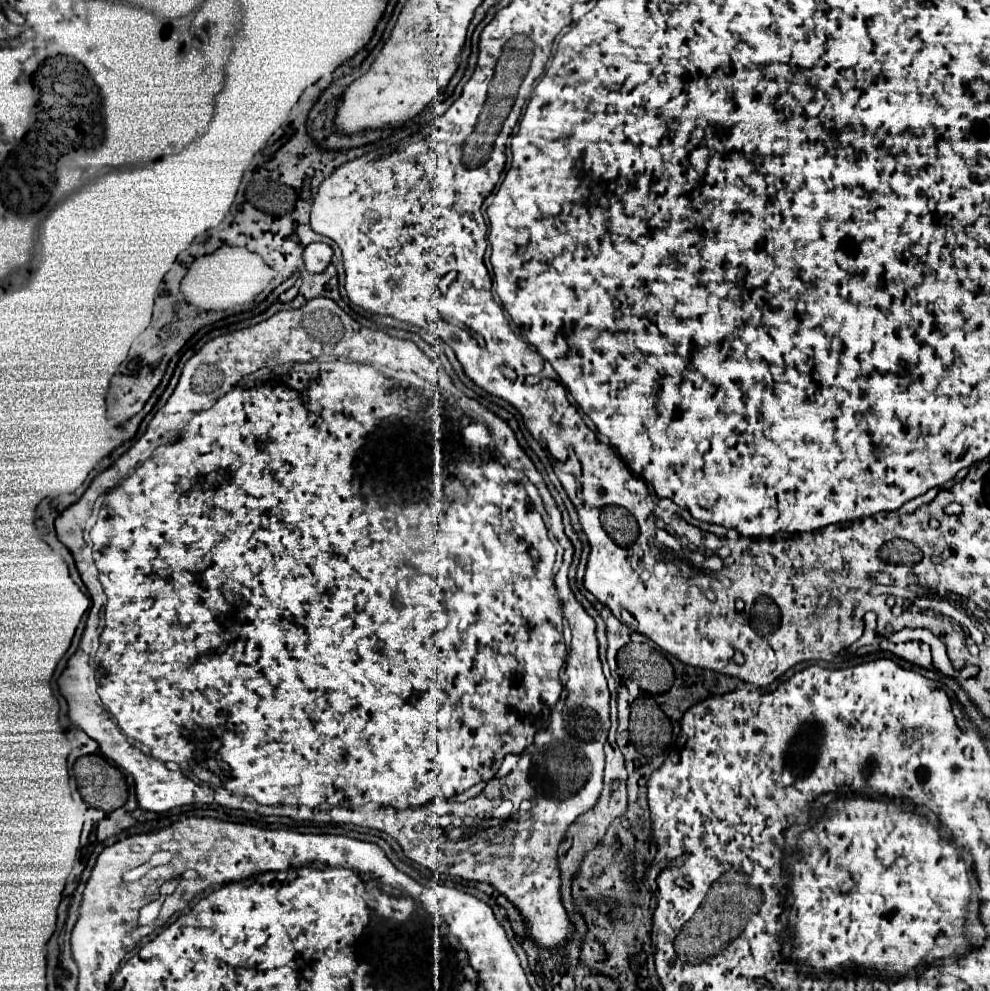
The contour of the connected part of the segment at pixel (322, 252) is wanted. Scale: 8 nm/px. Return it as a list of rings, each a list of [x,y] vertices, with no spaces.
[[[311,243],[305,247],[303,251],[303,261],[305,261],[305,267],[307,271],[311,273],[321,273],[327,269],[329,261],[331,261],[331,247],[327,243]]]

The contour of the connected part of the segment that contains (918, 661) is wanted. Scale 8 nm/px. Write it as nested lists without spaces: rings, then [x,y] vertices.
[[[891,643],[891,653],[895,653],[897,657],[901,657],[913,665],[933,669],[931,649],[925,643]]]

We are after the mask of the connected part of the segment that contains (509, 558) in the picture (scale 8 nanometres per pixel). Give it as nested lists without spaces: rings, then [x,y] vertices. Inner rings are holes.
[[[317,297],[317,299],[311,299],[311,301],[309,301],[309,303],[307,303],[307,305],[303,305],[303,307],[301,307],[301,309],[291,309],[291,311],[279,311],[279,313],[277,313],[277,315],[273,315],[273,317],[271,317],[271,319],[267,319],[267,321],[263,321],[263,323],[257,323],[257,325],[253,325],[253,327],[247,327],[247,329],[241,329],[241,331],[233,331],[233,333],[227,333],[227,335],[221,335],[221,337],[215,337],[215,339],[211,339],[211,341],[209,341],[209,343],[205,343],[205,345],[203,345],[203,347],[201,347],[201,349],[199,349],[199,351],[197,351],[197,353],[195,353],[195,355],[193,355],[193,357],[191,357],[191,359],[189,359],[189,361],[187,361],[187,363],[185,363],[185,369],[183,369],[183,373],[181,373],[181,377],[179,377],[179,383],[177,383],[177,387],[175,387],[175,391],[173,391],[173,395],[171,395],[171,397],[169,397],[169,401],[167,401],[167,405],[165,405],[165,407],[163,407],[163,409],[159,409],[159,411],[157,411],[157,415],[155,415],[155,417],[153,417],[153,421],[151,421],[151,423],[149,423],[149,427],[147,427],[147,431],[145,431],[145,435],[143,435],[143,437],[141,437],[141,439],[139,439],[139,441],[137,441],[137,443],[135,443],[135,445],[133,445],[133,447],[131,447],[131,449],[129,449],[129,451],[127,451],[127,453],[125,453],[125,455],[123,455],[123,457],[121,457],[121,459],[119,459],[119,461],[117,461],[117,463],[115,463],[115,465],[113,465],[113,467],[109,467],[109,469],[105,469],[105,471],[103,471],[103,473],[99,473],[99,475],[97,475],[97,477],[95,477],[95,479],[93,479],[93,483],[91,483],[91,485],[89,485],[89,489],[87,489],[87,491],[85,491],[85,495],[83,495],[83,497],[81,497],[81,499],[79,499],[79,501],[77,501],[77,503],[73,503],[73,505],[71,505],[71,507],[69,507],[69,509],[65,509],[65,511],[63,511],[63,513],[61,513],[61,515],[59,515],[59,517],[57,517],[57,521],[55,521],[55,529],[57,529],[57,537],[59,537],[59,541],[61,541],[61,543],[63,543],[63,545],[65,545],[65,547],[67,547],[67,549],[69,549],[69,551],[71,551],[71,555],[73,555],[73,559],[75,559],[75,563],[77,563],[77,569],[79,569],[79,573],[81,573],[81,579],[83,579],[83,583],[85,583],[85,587],[87,587],[87,591],[89,591],[89,595],[91,595],[91,609],[89,609],[89,619],[87,619],[87,627],[85,627],[85,633],[83,633],[83,639],[81,639],[81,645],[79,645],[79,649],[77,649],[77,653],[75,653],[75,655],[73,655],[73,657],[71,657],[71,659],[69,659],[69,661],[67,661],[67,667],[65,667],[65,671],[63,671],[63,675],[61,675],[61,677],[59,677],[59,681],[57,681],[57,683],[59,683],[59,689],[61,689],[61,693],[63,693],[63,697],[65,697],[65,699],[67,699],[67,703],[69,703],[69,719],[71,719],[71,723],[75,723],[75,725],[77,725],[77,727],[79,727],[79,729],[83,729],[83,731],[85,731],[85,733],[87,733],[87,735],[89,735],[89,737],[91,737],[91,739],[95,739],[95,741],[97,741],[97,743],[99,743],[99,749],[101,749],[101,753],[103,753],[103,755],[105,755],[105,757],[107,757],[107,759],[111,759],[111,761],[113,761],[113,763],[115,763],[115,765],[117,765],[117,767],[119,767],[119,769],[123,769],[123,771],[127,771],[127,773],[129,773],[129,775],[131,775],[131,777],[133,777],[133,781],[135,781],[135,795],[137,795],[137,803],[139,803],[139,807],[141,807],[141,809],[145,809],[145,811],[153,811],[153,813],[165,813],[165,811],[171,811],[171,809],[175,809],[175,807],[183,807],[183,805],[193,805],[193,803],[217,803],[217,805],[223,805],[223,807],[229,807],[229,809],[239,809],[239,799],[243,799],[243,797],[251,797],[251,799],[255,799],[255,801],[257,801],[257,803],[261,803],[261,805],[307,805],[307,807],[319,807],[319,805],[323,805],[323,803],[329,803],[329,805],[333,805],[333,807],[337,807],[337,809],[329,809],[329,811],[321,811],[321,809],[311,809],[311,813],[313,813],[313,815],[315,815],[315,817],[313,817],[313,819],[315,819],[315,821],[325,821],[325,823],[329,823],[329,821],[335,821],[335,823],[353,823],[353,825],[363,825],[363,827],[371,827],[371,829],[379,829],[379,831],[385,831],[385,833],[387,833],[387,835],[391,835],[391,837],[393,837],[393,839],[397,839],[397,843],[399,843],[399,845],[401,845],[401,849],[403,849],[403,853],[405,853],[405,855],[407,855],[407,857],[409,857],[409,859],[411,859],[411,861],[415,861],[415,863],[419,863],[419,865],[421,865],[421,866],[423,866],[423,867],[425,867],[425,868],[427,868],[427,869],[429,869],[429,870],[430,870],[430,871],[431,871],[431,872],[432,872],[432,873],[433,873],[433,874],[434,874],[434,875],[437,875],[437,876],[439,876],[439,875],[441,875],[441,876],[444,876],[444,875],[445,875],[445,876],[448,876],[448,875],[450,875],[450,876],[455,876],[455,877],[463,877],[463,879],[467,879],[467,881],[483,881],[483,883],[489,883],[489,885],[491,885],[491,887],[495,887],[495,889],[497,889],[497,891],[499,891],[499,893],[503,893],[503,895],[505,895],[505,897],[507,897],[507,899],[509,899],[509,901],[511,901],[511,903],[513,903],[513,905],[515,905],[515,907],[517,907],[517,909],[519,909],[519,913],[521,913],[521,917],[523,917],[523,923],[525,923],[525,927],[527,927],[527,937],[529,937],[529,939],[531,939],[531,941],[533,941],[533,943],[535,943],[535,945],[537,945],[537,947],[541,947],[541,949],[551,949],[551,951],[559,951],[559,953],[561,953],[561,955],[565,955],[565,947],[567,947],[567,945],[569,945],[569,943],[571,943],[571,939],[573,939],[573,935],[575,935],[575,925],[573,925],[573,921],[571,921],[571,919],[569,919],[569,913],[567,913],[567,909],[565,909],[565,907],[563,907],[563,901],[561,901],[561,871],[559,871],[559,861],[557,861],[557,849],[559,849],[559,845],[561,845],[561,841],[563,841],[563,839],[565,839],[565,833],[567,833],[567,829],[569,829],[569,827],[571,827],[571,823],[575,823],[575,819],[577,819],[577,817],[579,817],[579,815],[583,815],[583,813],[587,813],[587,811],[589,811],[589,809],[593,809],[593,805],[595,805],[595,803],[597,803],[597,799],[599,799],[599,795],[601,795],[601,789],[603,789],[603,763],[605,763],[605,753],[603,753],[603,745],[605,745],[605,741],[607,741],[607,731],[609,731],[609,725],[611,725],[611,723],[609,723],[609,689],[607,689],[607,679],[605,679],[605,675],[603,675],[603,671],[601,671],[601,661],[599,661],[599,653],[597,653],[597,647],[599,647],[599,645],[597,645],[597,639],[595,639],[595,621],[593,621],[593,619],[591,619],[591,617],[589,617],[589,615],[587,615],[587,613],[585,613],[585,609],[583,609],[583,607],[581,607],[581,603],[579,603],[579,601],[577,601],[577,599],[575,599],[575,595],[559,595],[559,597],[557,597],[557,589],[555,589],[555,583],[558,583],[558,584],[556,584],[556,586],[559,586],[559,588],[561,588],[561,584],[569,584],[569,582],[568,582],[568,581],[567,581],[567,577],[568,577],[568,571],[569,571],[569,566],[570,566],[570,564],[571,564],[571,563],[572,563],[572,560],[573,560],[573,555],[574,555],[574,547],[573,547],[573,545],[572,545],[572,543],[571,543],[571,541],[570,541],[570,540],[569,540],[569,538],[568,538],[568,537],[567,537],[567,536],[566,536],[566,534],[565,534],[565,532],[564,532],[564,527],[563,527],[563,524],[562,524],[562,517],[561,517],[561,513],[560,513],[560,511],[559,511],[559,509],[558,509],[558,507],[557,507],[557,505],[556,505],[556,503],[555,503],[555,501],[554,501],[554,499],[553,499],[553,497],[552,497],[552,496],[551,496],[551,494],[550,494],[550,492],[549,492],[549,490],[548,490],[548,488],[547,488],[547,486],[546,486],[546,484],[545,484],[545,482],[544,482],[544,480],[543,480],[543,478],[542,478],[542,476],[541,476],[541,474],[540,474],[540,473],[539,473],[539,472],[538,472],[538,470],[537,470],[537,469],[536,469],[536,467],[535,467],[535,466],[534,466],[534,464],[533,464],[533,462],[532,462],[532,461],[531,461],[531,459],[530,459],[530,458],[529,458],[529,457],[528,457],[528,456],[527,456],[527,455],[526,455],[526,453],[525,453],[525,452],[524,452],[524,450],[523,450],[523,449],[522,449],[522,447],[521,447],[521,446],[520,446],[520,444],[519,444],[519,443],[517,443],[517,439],[515,439],[515,433],[513,433],[513,431],[511,431],[511,429],[509,429],[509,425],[507,425],[507,423],[505,423],[505,421],[503,421],[503,419],[499,419],[499,417],[497,417],[497,415],[493,415],[493,413],[491,413],[491,411],[487,411],[487,409],[485,409],[485,407],[483,407],[483,405],[479,405],[479,403],[477,403],[477,401],[475,401],[475,399],[469,399],[469,397],[467,397],[467,395],[465,395],[465,393],[461,393],[461,391],[459,391],[459,389],[457,389],[457,387],[455,387],[455,385],[453,385],[453,381],[451,381],[451,377],[449,377],[449,375],[447,375],[447,373],[445,373],[445,369],[443,369],[443,367],[442,367],[442,365],[441,365],[441,363],[440,363],[440,358],[444,358],[444,359],[445,359],[445,358],[446,358],[446,356],[445,356],[445,354],[444,354],[444,356],[441,356],[441,352],[440,352],[440,350],[438,350],[438,347],[439,347],[439,346],[441,346],[441,341],[439,341],[439,340],[438,340],[438,339],[435,339],[435,338],[434,338],[434,336],[433,336],[433,335],[431,335],[431,334],[430,334],[430,333],[429,333],[429,332],[428,332],[428,331],[425,331],[425,329],[423,329],[423,328],[421,328],[421,327],[417,327],[417,325],[416,325],[416,326],[415,326],[415,328],[411,328],[411,327],[409,327],[409,324],[411,324],[411,323],[406,323],[406,334],[409,334],[409,333],[416,333],[416,334],[417,334],[417,337],[421,337],[421,339],[423,339],[423,341],[425,341],[425,343],[429,343],[429,345],[431,345],[431,347],[433,347],[433,349],[435,349],[435,353],[437,353],[437,359],[439,359],[439,361],[437,361],[437,362],[438,362],[438,364],[437,364],[437,363],[433,363],[433,361],[431,361],[431,359],[429,359],[429,357],[427,357],[427,355],[425,355],[425,353],[423,353],[423,349],[421,349],[421,347],[419,347],[419,345],[417,345],[417,343],[415,343],[415,342],[414,342],[414,341],[413,341],[413,340],[410,340],[410,339],[409,339],[409,338],[407,338],[407,337],[406,337],[406,339],[393,339],[393,337],[389,337],[389,335],[387,335],[387,333],[383,333],[383,331],[373,331],[373,329],[367,329],[367,327],[363,327],[363,325],[359,325],[359,323],[357,323],[357,321],[353,321],[353,319],[351,319],[351,317],[349,317],[349,315],[347,315],[347,313],[345,313],[345,311],[343,311],[343,309],[341,309],[341,307],[339,307],[339,305],[337,305],[337,303],[335,303],[335,301],[333,301],[333,299],[327,299],[327,297]],[[261,367],[269,367],[269,369],[273,369],[273,367],[277,367],[277,371],[257,371],[257,369],[261,369]],[[103,495],[105,495],[105,501],[103,501],[103,507],[101,507],[101,511],[99,511],[99,519],[97,519],[97,509],[99,509],[99,505],[97,505],[97,499],[99,499],[99,497],[103,497]],[[541,516],[542,516],[542,518],[543,518],[543,519],[544,519],[544,521],[545,521],[545,523],[546,523],[546,525],[547,525],[547,526],[548,526],[548,528],[549,528],[549,530],[550,530],[550,531],[551,531],[551,532],[552,532],[552,533],[554,533],[554,536],[555,536],[555,538],[556,538],[556,539],[557,539],[557,541],[558,541],[558,543],[559,543],[559,545],[560,545],[560,546],[561,546],[561,547],[562,547],[562,548],[563,548],[563,549],[564,549],[564,554],[563,554],[563,561],[562,561],[562,564],[561,564],[561,566],[560,566],[560,568],[559,568],[559,570],[558,570],[558,572],[557,572],[557,574],[556,574],[556,575],[555,575],[555,578],[561,578],[561,579],[562,579],[562,578],[563,578],[563,579],[564,579],[564,581],[560,581],[560,579],[559,579],[559,582],[555,582],[555,583],[553,583],[553,563],[555,563],[555,547],[553,547],[553,543],[551,543],[551,539],[549,539],[549,535],[547,535],[547,527],[545,527],[545,523],[543,523],[543,519],[541,519]],[[103,605],[105,605],[105,631],[103,631],[103,633],[101,633],[101,647],[99,647],[99,651],[97,651],[97,657],[95,657],[95,655],[93,655],[93,643],[95,643],[95,637],[97,637],[97,625],[99,625],[99,611],[101,611],[101,609],[103,609]],[[563,613],[565,613],[565,619],[567,619],[567,621],[568,621],[568,624],[569,624],[569,627],[570,627],[570,629],[571,629],[571,633],[573,633],[573,641],[571,641],[571,645],[570,645],[570,649],[569,649],[569,652],[568,652],[568,655],[569,655],[569,659],[567,659],[567,663],[565,663],[565,655],[567,655],[567,651],[565,651],[565,641],[563,641]],[[563,663],[565,663],[565,673],[591,673],[591,693],[585,693],[585,691],[583,691],[583,689],[581,689],[581,685],[577,685],[577,687],[571,687],[571,681],[567,681],[567,683],[565,683],[565,685],[567,685],[567,687],[569,687],[569,693],[567,693],[567,697],[565,697],[565,699],[563,699],[563,701],[561,701],[561,703],[559,703],[559,707],[557,707],[557,709],[555,709],[555,711],[553,711],[553,713],[551,713],[551,719],[549,719],[549,725],[547,725],[547,727],[545,727],[545,731],[537,731],[537,729],[539,729],[539,725],[541,725],[541,721],[543,721],[543,719],[545,719],[545,715],[547,715],[547,713],[549,713],[549,711],[551,711],[551,709],[553,709],[553,707],[555,707],[555,705],[557,705],[557,701],[559,701],[559,695],[561,695],[561,689],[563,689],[563,687],[561,687],[561,679],[559,679],[559,671],[561,671],[561,667],[563,667]],[[535,731],[537,731],[537,733],[541,733],[541,735],[543,735],[543,737],[541,737],[541,741],[543,741],[543,743],[541,743],[541,741],[539,741],[539,747],[537,747],[537,753],[533,753],[533,763],[535,763],[535,771],[537,771],[537,773],[535,773],[535,775],[537,775],[537,785],[521,785],[521,791],[519,791],[519,793],[521,793],[521,795],[519,795],[519,799],[521,799],[521,803],[513,803],[513,813],[511,813],[511,815],[509,815],[509,817],[507,817],[507,819],[501,819],[501,821],[489,821],[489,823],[485,823],[485,821],[469,821],[469,823],[465,823],[465,821],[463,821],[463,823],[461,823],[461,825],[459,825],[459,823],[457,823],[457,821],[455,821],[455,823],[453,823],[453,821],[451,821],[451,827],[449,827],[449,831],[455,831],[455,833],[457,833],[457,835],[455,835],[455,837],[449,837],[449,831],[447,831],[447,827],[443,827],[443,825],[441,825],[441,827],[439,827],[439,829],[441,829],[441,833],[435,833],[435,839],[437,839],[437,841],[435,841],[435,839],[433,839],[433,827],[431,827],[431,825],[429,825],[429,821],[427,821],[427,811],[425,811],[425,807],[423,807],[423,809],[421,809],[421,807],[420,807],[420,806],[422,806],[422,805],[425,805],[425,803],[429,803],[429,801],[431,801],[431,799],[435,799],[435,797],[445,797],[445,799],[447,799],[447,797],[453,797],[453,795],[457,795],[457,793],[463,793],[463,791],[467,791],[467,789],[469,789],[469,787],[473,787],[473,785],[475,785],[475,783],[479,783],[479,781],[489,781],[489,779],[493,779],[493,777],[495,777],[495,773],[497,773],[497,771],[499,771],[499,767],[501,767],[501,763],[503,763],[503,757],[505,757],[505,755],[507,755],[507,753],[523,753],[523,751],[525,751],[525,749],[527,749],[527,747],[529,747],[529,745],[531,745],[531,743],[533,743],[533,735],[535,735]],[[144,746],[146,746],[146,747],[148,747],[148,748],[149,748],[149,750],[150,750],[150,755],[153,755],[153,757],[155,757],[155,759],[153,759],[153,757],[149,757],[149,755],[145,755],[145,753],[141,753],[141,751],[139,751],[139,749],[137,749],[137,747],[139,747],[139,748],[140,748],[140,749],[142,749],[142,748],[143,748],[143,749],[144,749]],[[161,761],[173,761],[173,763],[177,763],[177,765],[179,765],[179,767],[181,767],[181,769],[185,769],[185,771],[189,771],[189,773],[193,773],[193,775],[195,775],[195,777],[197,777],[197,779],[201,779],[201,781],[203,781],[203,783],[197,783],[197,781],[195,781],[195,779],[189,779],[189,775],[185,775],[185,773],[183,773],[183,771],[181,771],[181,769],[169,769],[169,767],[167,767],[167,765],[165,765],[165,763],[161,763]],[[205,783],[207,783],[207,785],[211,785],[211,787],[223,787],[223,789],[227,789],[227,791],[213,791],[213,789],[211,789],[211,787],[205,787]],[[431,841],[435,841],[435,843],[437,843],[437,849],[433,849],[433,851],[429,851],[429,843],[431,843]]]

